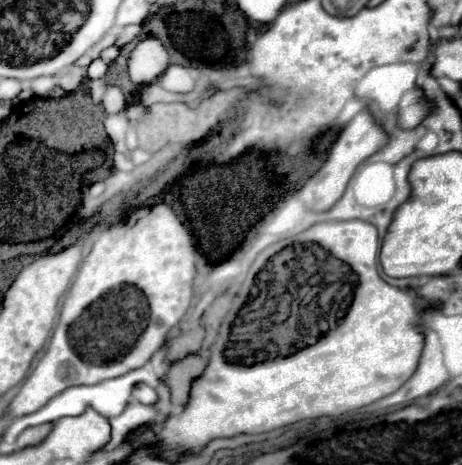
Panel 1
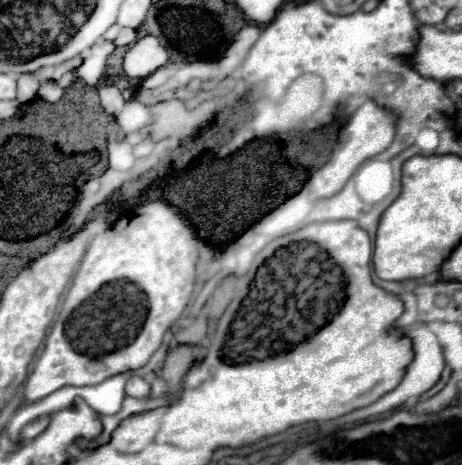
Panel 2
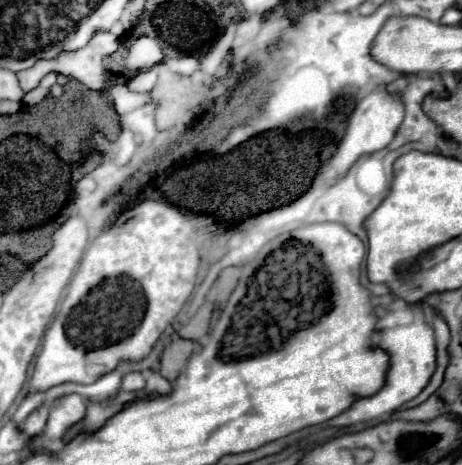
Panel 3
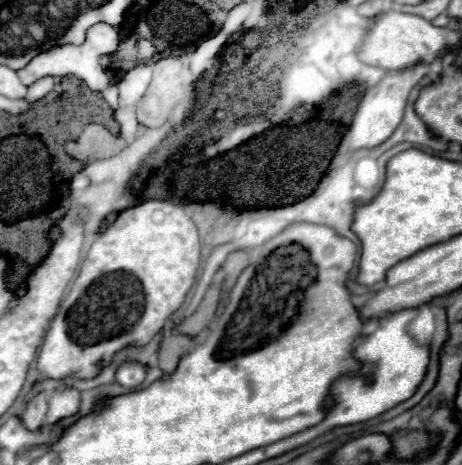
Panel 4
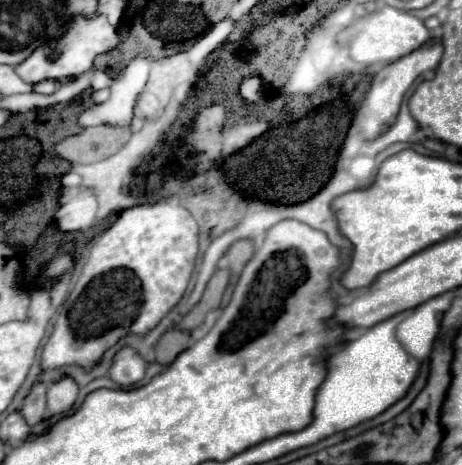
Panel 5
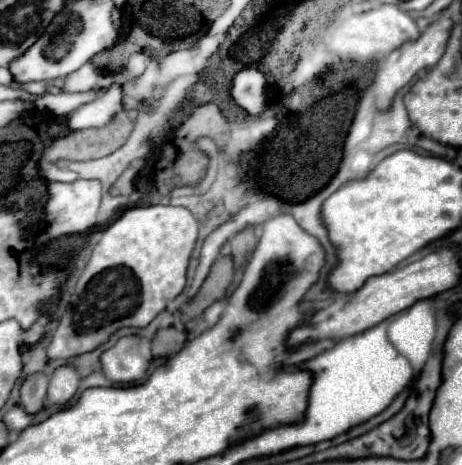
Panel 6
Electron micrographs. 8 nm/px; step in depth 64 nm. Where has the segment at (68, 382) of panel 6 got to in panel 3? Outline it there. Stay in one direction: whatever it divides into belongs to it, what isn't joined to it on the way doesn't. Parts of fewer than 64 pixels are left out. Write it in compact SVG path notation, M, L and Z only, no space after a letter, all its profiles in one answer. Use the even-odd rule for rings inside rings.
M68 394L54 402L54 408L50 410L48 422L46 422L46 438L42 440L42 446L46 448L48 442L60 440L68 426L78 422L84 416L84 398L80 394Z

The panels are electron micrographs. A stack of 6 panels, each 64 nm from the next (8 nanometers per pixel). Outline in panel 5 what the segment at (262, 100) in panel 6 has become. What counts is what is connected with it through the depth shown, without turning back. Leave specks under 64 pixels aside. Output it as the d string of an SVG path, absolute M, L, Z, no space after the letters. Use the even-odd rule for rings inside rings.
M246 76L240 82L240 98L246 100L248 104L258 104L260 102L260 92L262 92L262 80L258 76Z

